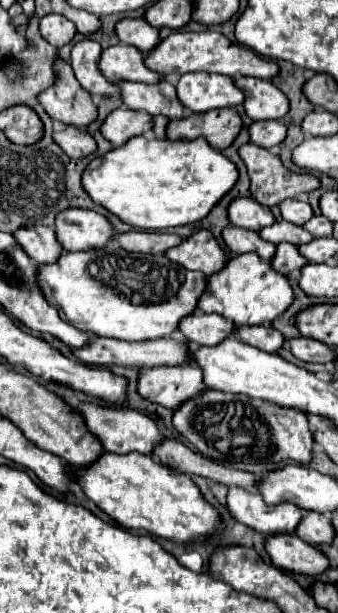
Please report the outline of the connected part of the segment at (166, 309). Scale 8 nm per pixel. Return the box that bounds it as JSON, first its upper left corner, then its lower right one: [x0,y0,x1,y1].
[36,241,206,341]

